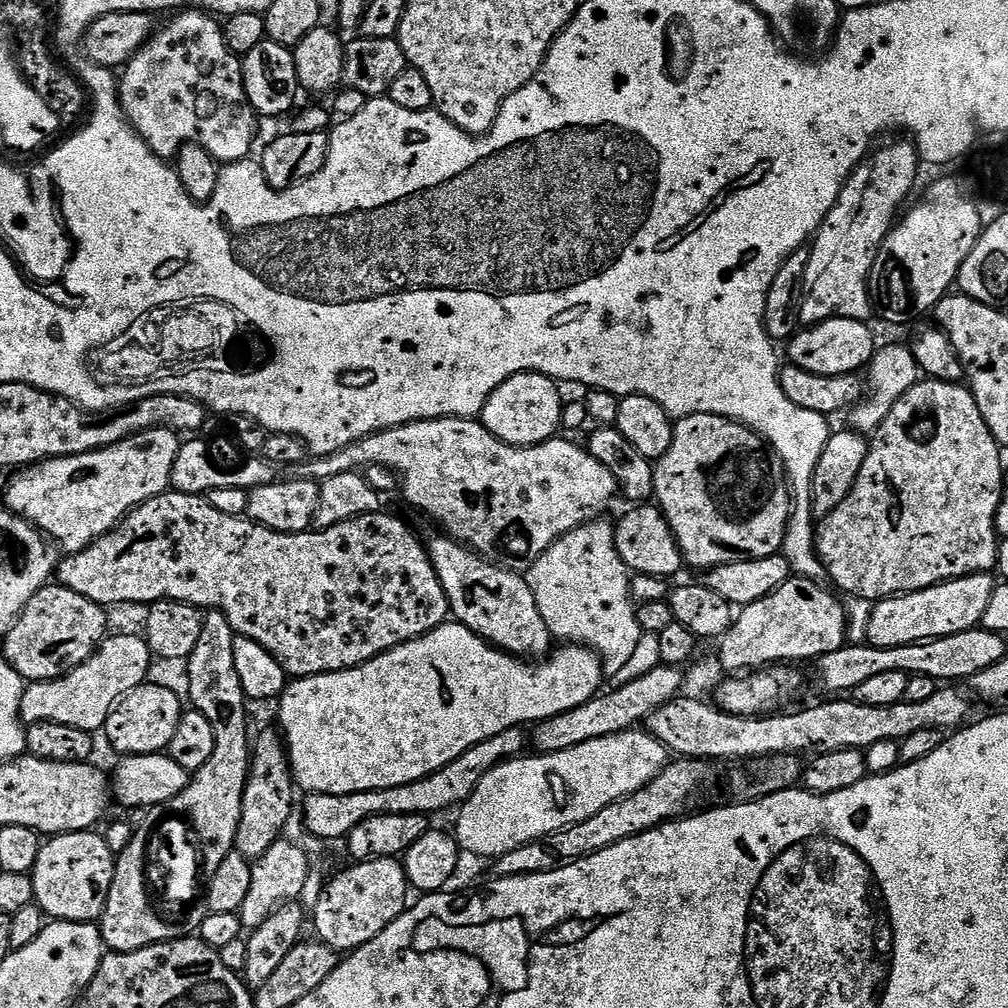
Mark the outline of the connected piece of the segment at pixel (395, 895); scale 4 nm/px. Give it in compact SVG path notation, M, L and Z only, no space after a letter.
M383 856L377 860L361 860L351 865L345 872L340 872L336 877L329 879L320 889L320 897L314 906L316 912L316 932L321 944L330 946L338 954L351 954L357 948L363 948L366 942L370 942L390 922L394 922L409 907L408 892L410 885L408 876L404 873L404 865L399 859L391 856Z

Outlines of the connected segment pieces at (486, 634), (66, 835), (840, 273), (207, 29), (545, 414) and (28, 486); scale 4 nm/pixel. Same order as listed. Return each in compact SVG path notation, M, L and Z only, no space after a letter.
M447 534L439 535L427 541L426 547L455 623L465 624L474 634L511 655L543 657L553 647L554 637L546 622L542 622L542 614L538 614L538 602L534 602L527 579L521 573L519 576L511 572L508 569L511 567L491 564L488 561L491 559L472 551L459 540Z
M99 831L63 832L60 836L45 839L40 845L38 862L31 870L34 882L35 903L39 904L45 917L57 920L78 920L81 922L96 922L104 914L104 907L110 894L110 886L116 869L116 856L110 846L104 841Z
M903 139L896 140L893 144L881 143L875 150L869 151L863 162L852 171L848 181L844 183L844 188L838 194L830 214L826 214L826 218L816 229L810 244L810 262L806 266L804 289L800 299L801 325L821 324L824 320L834 318L868 322L871 321L871 316L874 316L870 287L872 263L876 260L878 246L888 239L888 234L894 227L894 221L897 219L896 211L899 210L900 203L911 194L912 187L916 184L916 171L922 168L915 143L911 139Z
M203 10L191 11L178 13L165 28L163 25L153 32L134 58L124 65L118 76L120 105L132 129L163 160L171 161L180 151L181 144L195 142L221 165L232 164L238 158L237 154L251 153L248 151L256 140L258 117L246 98L241 57L226 46L221 21Z
M519 372L490 394L482 413L482 423L490 434L516 448L531 448L534 444L545 444L561 431L560 413L562 399L557 381L540 372Z
M151 428L111 444L108 448L99 448L86 454L56 456L52 460L42 460L38 464L21 467L8 484L4 492L3 503L9 512L28 520L39 528L45 536L51 538L65 553L80 552L102 538L116 527L121 518L127 516L133 508L150 498L169 491L172 483L172 467L178 454L181 437L171 428Z

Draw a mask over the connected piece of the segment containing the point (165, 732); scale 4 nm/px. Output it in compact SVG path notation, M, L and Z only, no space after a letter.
M145 682L139 684L132 692L127 692L123 700L113 708L108 720L103 726L103 735L108 735L108 740L120 751L120 754L135 754L137 752L164 752L170 738L174 738L174 730L178 730L178 722L182 715L180 700L168 688L160 684Z

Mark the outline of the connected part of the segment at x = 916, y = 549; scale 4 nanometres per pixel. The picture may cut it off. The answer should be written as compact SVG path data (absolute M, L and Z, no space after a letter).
M921 379L894 402L890 414L887 414L871 437L868 457L858 470L858 478L850 494L831 514L819 521L816 530L816 553L820 555L820 561L824 563L827 579L829 581L832 579L841 593L849 592L847 594L849 597L875 602L883 600L886 596L920 592L923 588L943 584L945 580L957 580L959 576L991 573L996 568L998 547L996 515L1002 498L1002 490L1006 487L1004 460L1000 455L1002 455L1002 449L982 418L982 410L978 410L976 393L971 387L963 383L951 384L941 380Z

